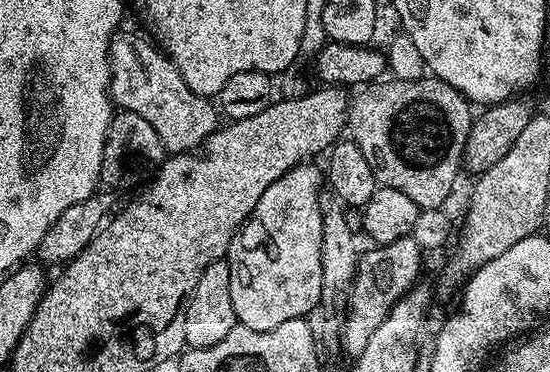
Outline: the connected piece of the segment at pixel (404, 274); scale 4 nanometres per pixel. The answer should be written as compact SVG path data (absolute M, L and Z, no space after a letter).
M412 236L375 245L361 255L358 260L358 275L354 277L354 286L350 290L350 301L345 311L346 324L342 342L350 356L364 352L372 332L388 316L388 312L413 286L419 285L422 274L424 251Z

